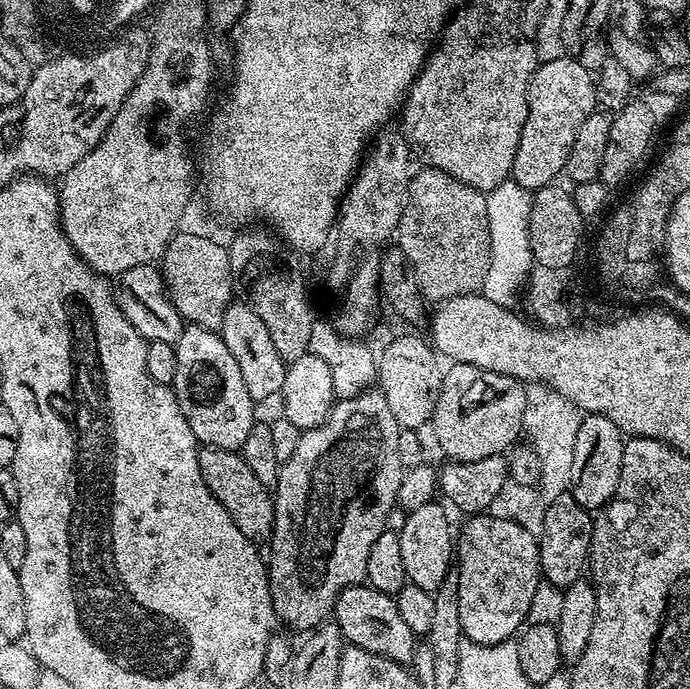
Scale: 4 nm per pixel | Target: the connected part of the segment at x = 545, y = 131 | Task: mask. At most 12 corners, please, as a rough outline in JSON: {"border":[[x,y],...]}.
{"border":[[573,56],[537,67],[511,179],[557,179],[597,111],[593,73]]}

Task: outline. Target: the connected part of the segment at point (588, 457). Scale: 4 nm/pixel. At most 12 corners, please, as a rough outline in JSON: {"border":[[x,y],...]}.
{"border":[[585,415],[574,442],[570,495],[599,510],[622,474],[625,433]]}

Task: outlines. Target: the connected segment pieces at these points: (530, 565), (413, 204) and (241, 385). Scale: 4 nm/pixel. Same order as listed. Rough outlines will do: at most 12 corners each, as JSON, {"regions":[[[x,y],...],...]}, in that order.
{"regions":[[[469,515],[454,544],[458,618],[482,646],[521,631],[537,537]],[[437,168],[409,179],[397,247],[425,301],[475,295],[487,195]],[[188,324],[171,387],[197,441],[243,449],[257,419],[219,331]]]}

